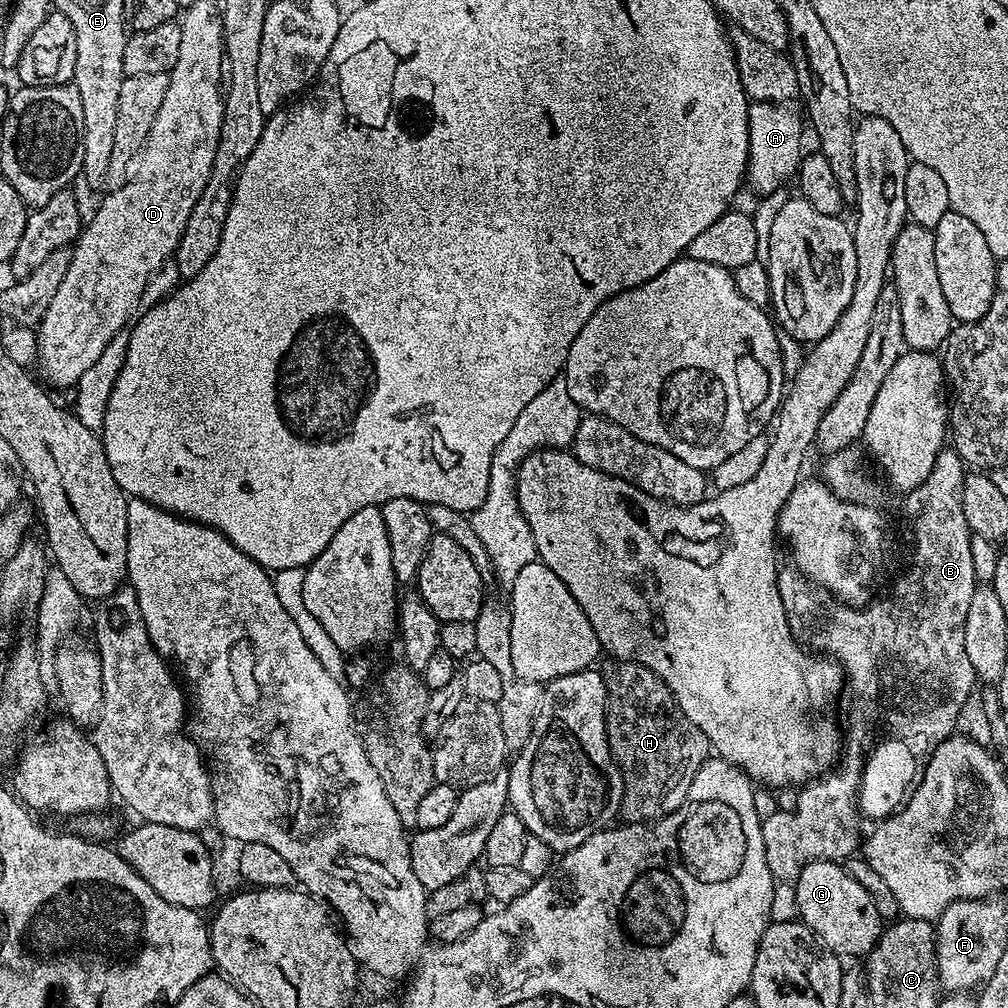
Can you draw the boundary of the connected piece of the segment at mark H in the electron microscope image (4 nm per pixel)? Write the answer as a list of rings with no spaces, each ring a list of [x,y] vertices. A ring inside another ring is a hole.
[[[609,659],[605,668],[599,669],[604,680],[606,696],[604,698],[604,721],[608,731],[608,749],[612,758],[620,768],[624,779],[624,793],[620,802],[619,815],[625,816],[628,824],[644,824],[661,820],[666,814],[678,810],[682,802],[686,802],[686,794],[690,794],[690,786],[694,782],[694,774],[709,759],[710,749],[706,734],[682,714],[682,710],[674,702],[666,682],[654,674],[637,660]]]

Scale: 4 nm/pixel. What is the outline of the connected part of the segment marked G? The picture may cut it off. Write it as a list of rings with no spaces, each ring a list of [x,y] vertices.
[[[815,860],[806,865],[796,877],[796,897],[798,898],[799,919],[811,930],[816,939],[837,957],[867,957],[872,947],[878,942],[882,931],[882,918],[874,908],[875,898],[863,889],[853,876],[848,875],[847,867],[835,860]]]

